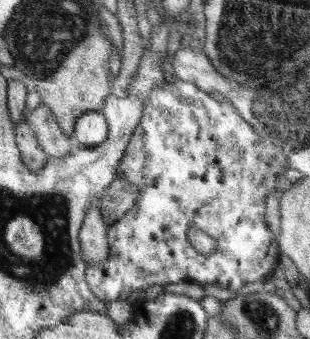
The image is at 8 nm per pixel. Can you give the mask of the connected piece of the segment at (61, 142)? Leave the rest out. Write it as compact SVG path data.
M39 103L32 112L25 112L25 119L31 130L35 132L40 146L48 155L54 157L65 157L71 155L71 144L69 136L60 128L55 114L48 105Z

